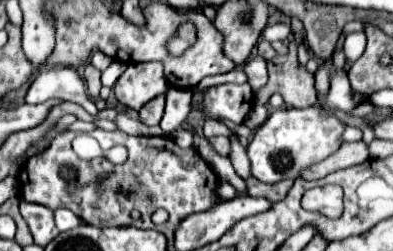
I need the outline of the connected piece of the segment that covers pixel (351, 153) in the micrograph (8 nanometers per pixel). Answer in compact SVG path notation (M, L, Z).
M363 141L343 143L343 147L335 155L329 155L327 159L323 159L323 163L317 163L315 167L307 169L307 173L303 173L303 177L305 179L323 179L329 173L365 163L369 159L371 159L371 155L369 155L369 145L367 143L363 143Z

